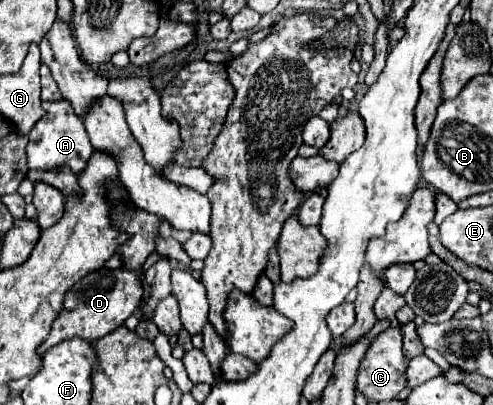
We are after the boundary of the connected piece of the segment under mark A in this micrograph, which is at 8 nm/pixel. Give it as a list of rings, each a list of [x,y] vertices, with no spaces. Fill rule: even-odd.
[[[66,100],[42,102],[42,108],[46,110],[46,114],[38,120],[38,124],[34,124],[34,128],[28,134],[28,138],[30,138],[30,142],[26,146],[28,168],[36,168],[36,170],[50,168],[52,170],[58,166],[70,166],[74,172],[80,172],[82,166],[86,164],[86,160],[90,158],[90,154],[94,152],[94,148],[90,146],[90,140],[86,136],[86,130],[82,126],[82,120],[76,116],[74,108]]]

